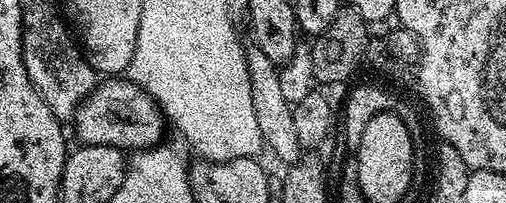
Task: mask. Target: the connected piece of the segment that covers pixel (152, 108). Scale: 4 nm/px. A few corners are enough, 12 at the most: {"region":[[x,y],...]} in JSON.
{"region":[[108,77],[74,120],[84,145],[128,153],[161,142],[166,120],[150,96]]}

